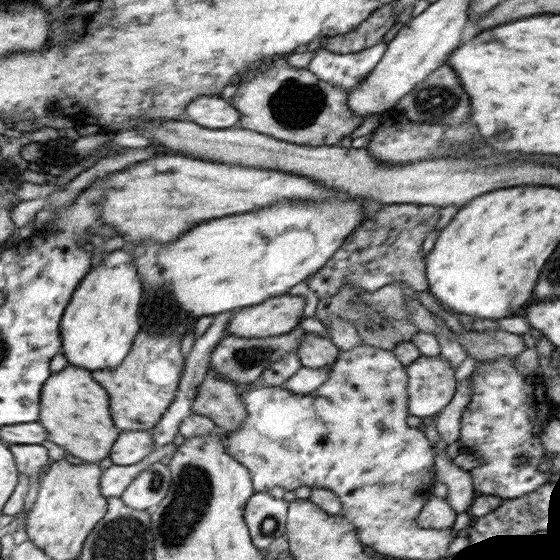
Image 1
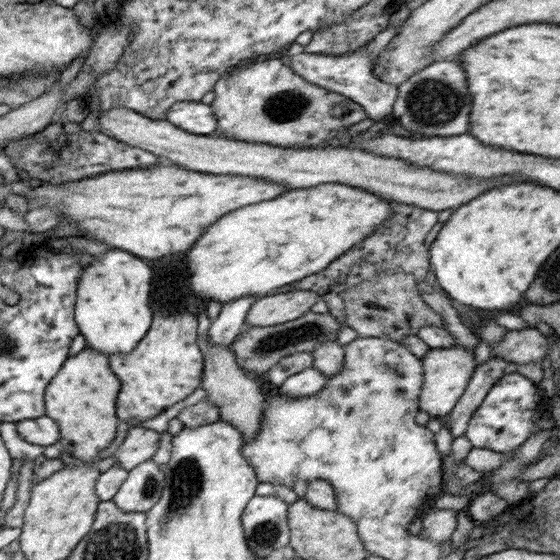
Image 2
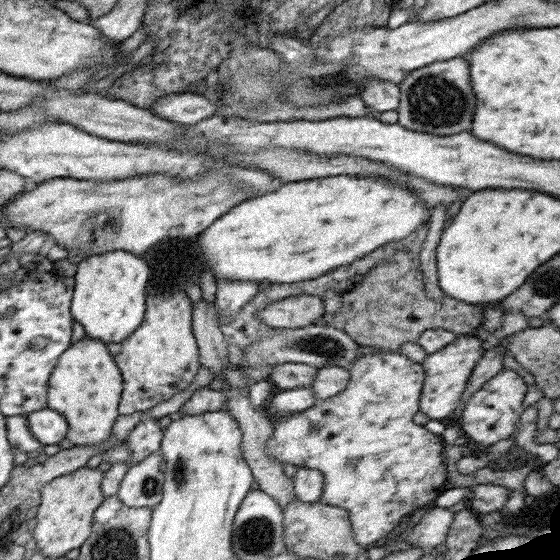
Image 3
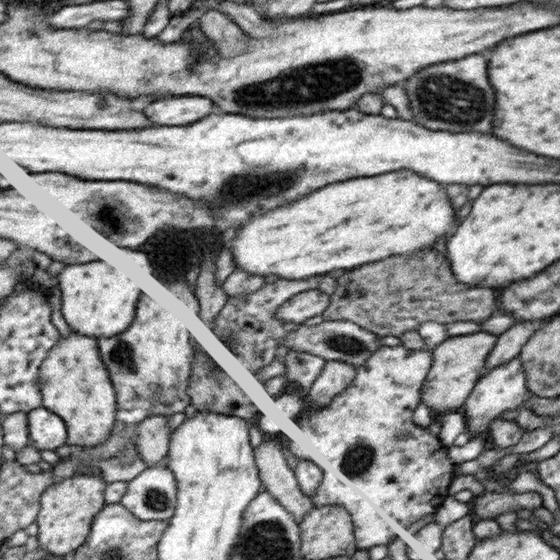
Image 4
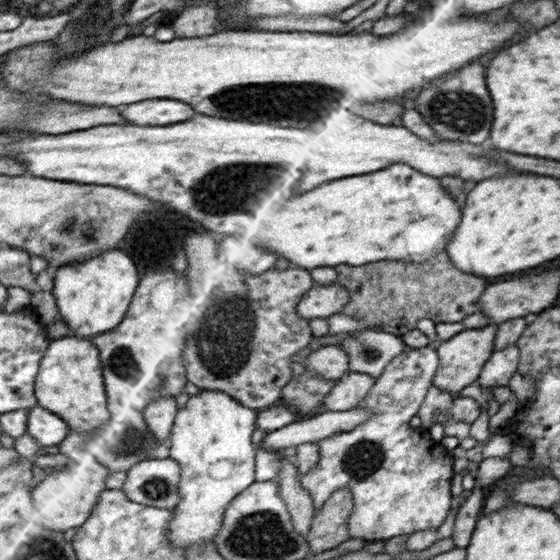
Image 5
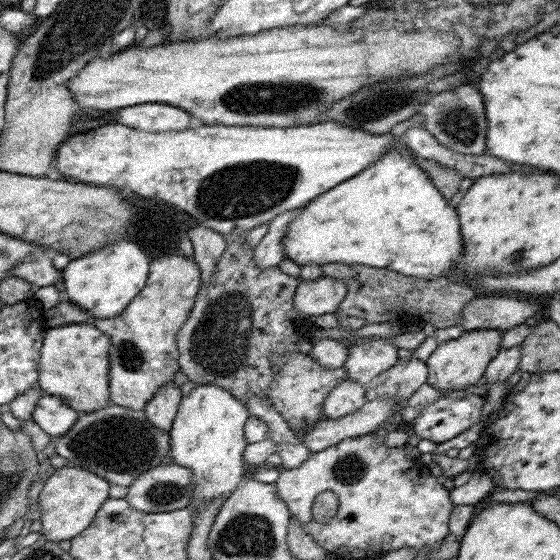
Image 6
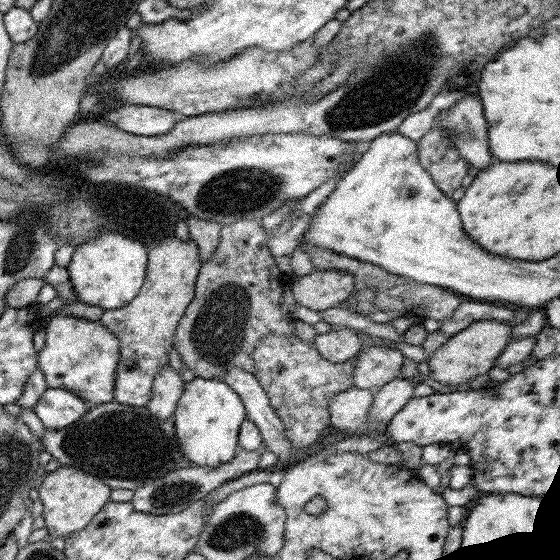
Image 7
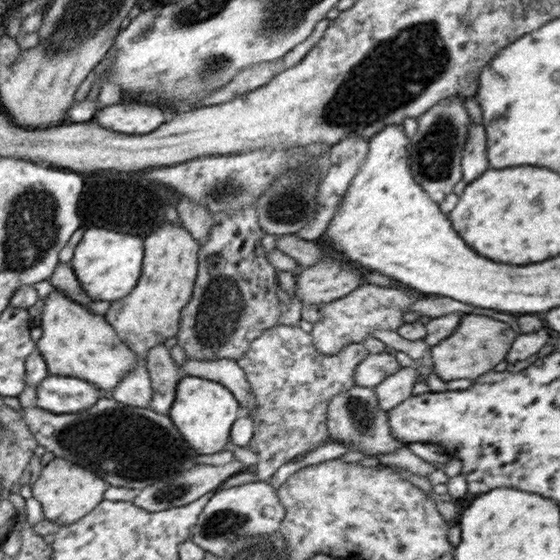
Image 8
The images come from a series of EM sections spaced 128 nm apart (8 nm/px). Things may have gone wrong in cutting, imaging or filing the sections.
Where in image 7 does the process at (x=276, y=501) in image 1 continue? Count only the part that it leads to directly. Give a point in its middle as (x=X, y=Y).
(x=250, y=523)

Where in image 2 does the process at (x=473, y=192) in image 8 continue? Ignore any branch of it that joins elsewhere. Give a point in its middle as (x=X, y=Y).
(x=485, y=257)

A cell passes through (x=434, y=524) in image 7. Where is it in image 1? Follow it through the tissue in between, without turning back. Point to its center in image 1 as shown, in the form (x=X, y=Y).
(x=351, y=435)

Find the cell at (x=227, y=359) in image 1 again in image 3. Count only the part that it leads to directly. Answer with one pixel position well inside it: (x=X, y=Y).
(x=318, y=347)

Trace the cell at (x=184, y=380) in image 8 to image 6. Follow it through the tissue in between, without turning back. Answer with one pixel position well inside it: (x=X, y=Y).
(x=210, y=436)

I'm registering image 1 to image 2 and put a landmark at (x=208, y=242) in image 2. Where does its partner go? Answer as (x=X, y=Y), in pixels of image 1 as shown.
(x=209, y=242)

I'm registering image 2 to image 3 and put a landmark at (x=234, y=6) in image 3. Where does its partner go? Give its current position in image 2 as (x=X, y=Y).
(x=230, y=16)

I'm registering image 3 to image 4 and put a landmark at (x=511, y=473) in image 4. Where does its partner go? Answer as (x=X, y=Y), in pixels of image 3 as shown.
(x=516, y=466)

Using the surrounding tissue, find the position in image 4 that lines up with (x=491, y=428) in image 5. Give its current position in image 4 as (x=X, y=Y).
(x=490, y=436)

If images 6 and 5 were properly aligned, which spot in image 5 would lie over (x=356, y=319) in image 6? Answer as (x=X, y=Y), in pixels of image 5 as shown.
(x=366, y=318)

